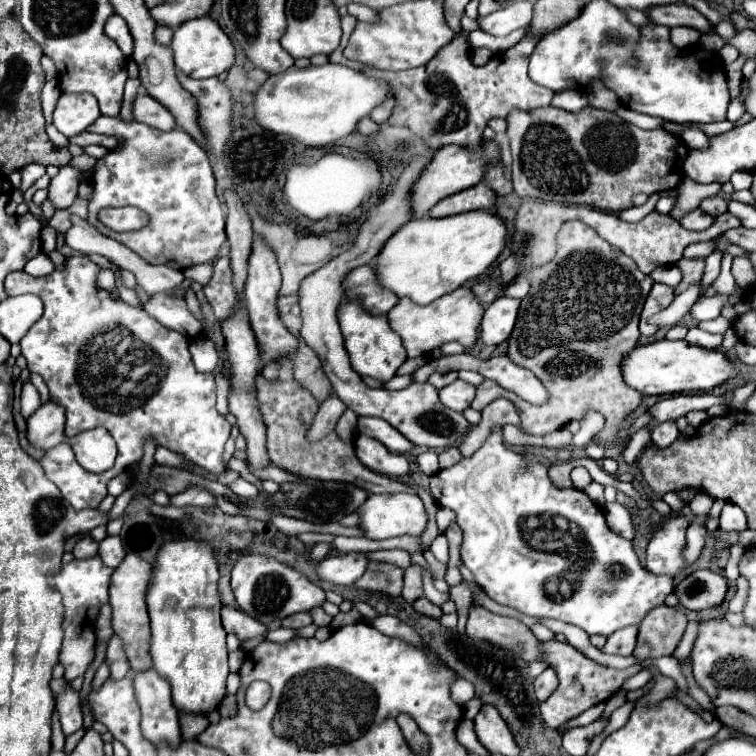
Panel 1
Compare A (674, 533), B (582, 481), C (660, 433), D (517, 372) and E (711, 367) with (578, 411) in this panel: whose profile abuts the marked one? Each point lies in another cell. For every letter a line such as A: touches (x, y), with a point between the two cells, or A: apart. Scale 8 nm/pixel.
A: apart
B: apart
C: apart
D: touches (536, 378)
E: touches (621, 373)

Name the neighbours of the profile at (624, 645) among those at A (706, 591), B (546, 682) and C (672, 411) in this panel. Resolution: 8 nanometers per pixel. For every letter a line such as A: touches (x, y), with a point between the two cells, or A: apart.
A: apart
B: apart
C: apart

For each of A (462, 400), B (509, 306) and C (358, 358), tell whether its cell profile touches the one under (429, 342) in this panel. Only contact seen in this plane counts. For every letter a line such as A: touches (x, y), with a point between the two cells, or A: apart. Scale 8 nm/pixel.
A: apart
B: touches (480, 321)
C: touches (398, 336)

